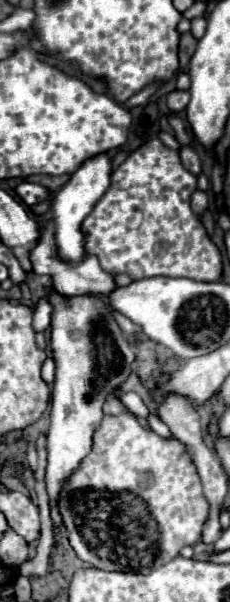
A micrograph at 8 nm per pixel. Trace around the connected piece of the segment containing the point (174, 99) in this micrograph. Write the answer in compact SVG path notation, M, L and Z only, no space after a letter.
M172 90L168 94L168 108L170 108L170 112L182 112L188 106L188 100L190 100L188 90Z

